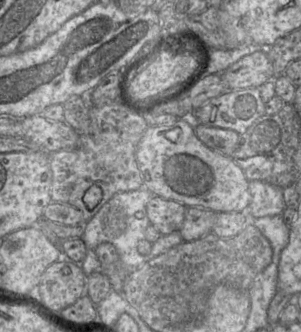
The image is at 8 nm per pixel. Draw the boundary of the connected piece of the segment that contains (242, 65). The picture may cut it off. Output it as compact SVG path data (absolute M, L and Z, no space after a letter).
M266 49L243 56L222 75L228 90L259 88L267 81L275 79L273 65Z

